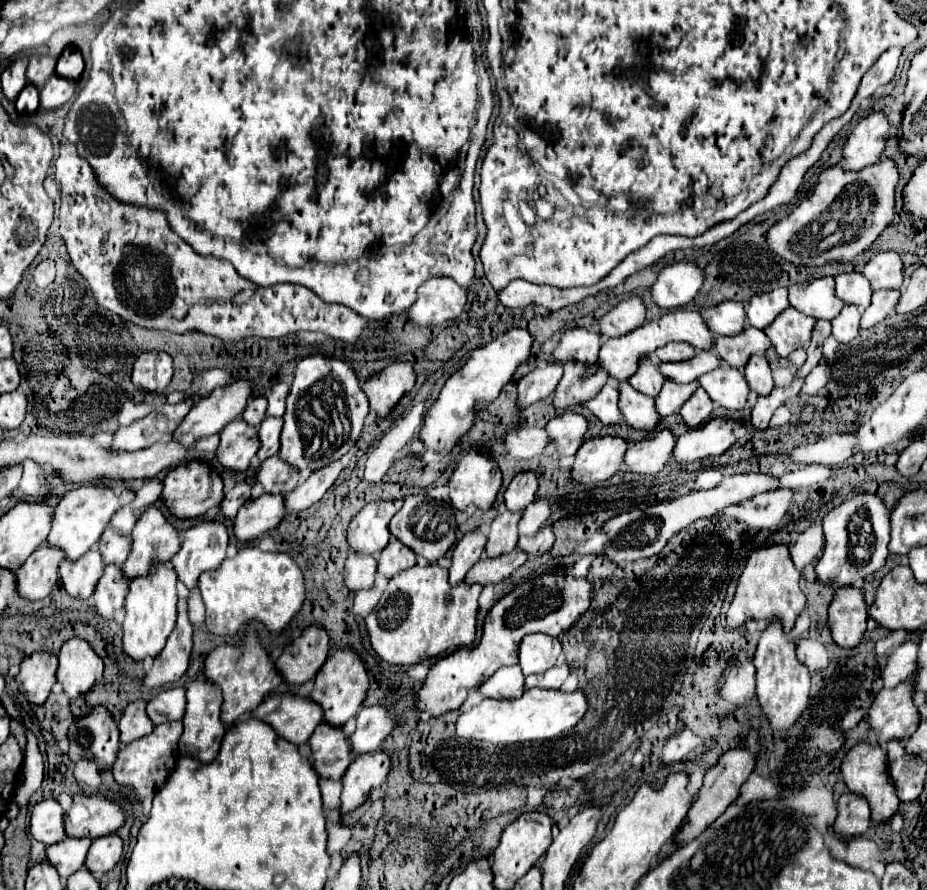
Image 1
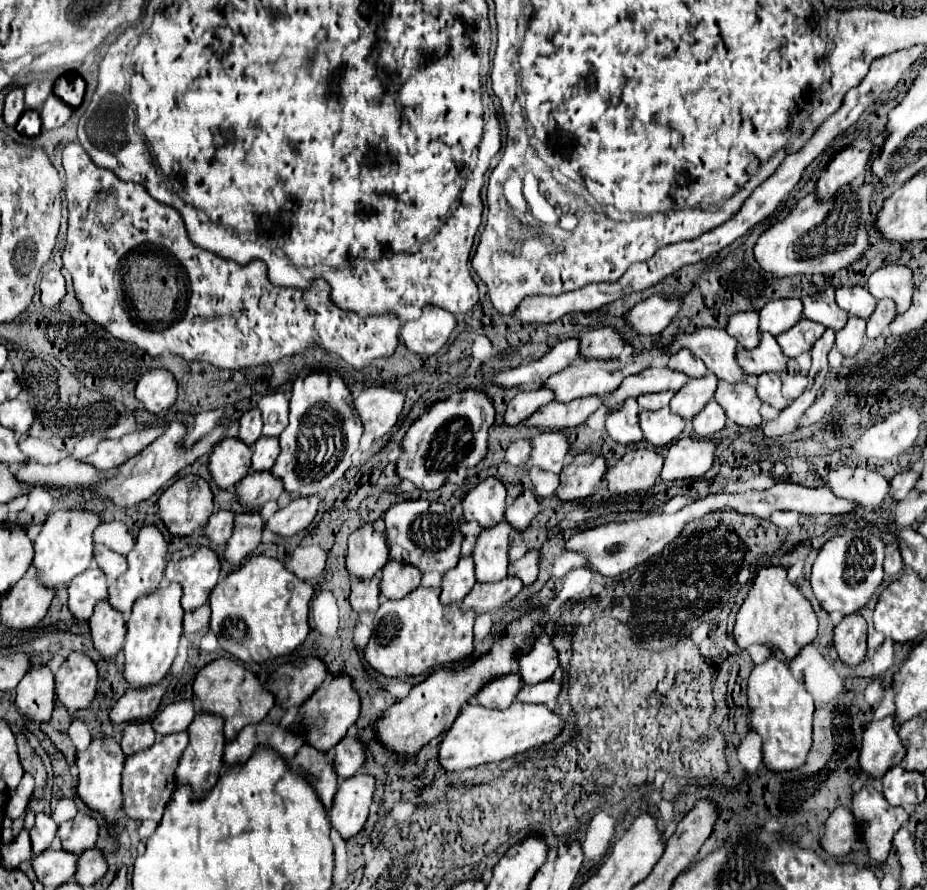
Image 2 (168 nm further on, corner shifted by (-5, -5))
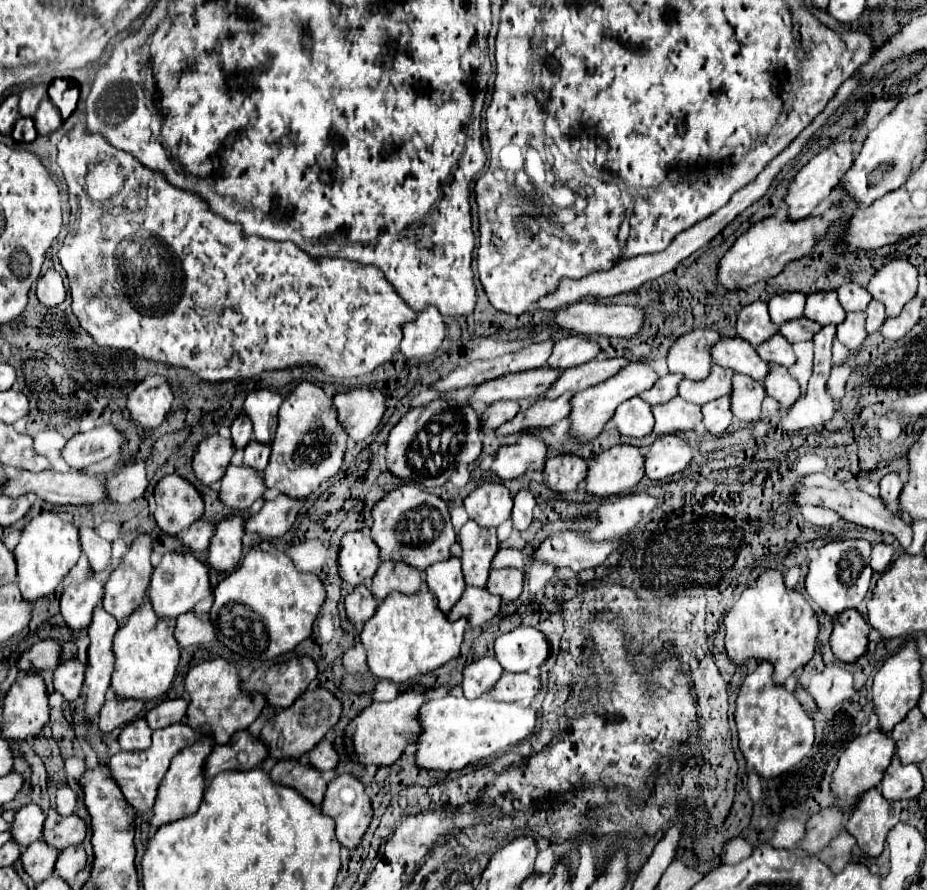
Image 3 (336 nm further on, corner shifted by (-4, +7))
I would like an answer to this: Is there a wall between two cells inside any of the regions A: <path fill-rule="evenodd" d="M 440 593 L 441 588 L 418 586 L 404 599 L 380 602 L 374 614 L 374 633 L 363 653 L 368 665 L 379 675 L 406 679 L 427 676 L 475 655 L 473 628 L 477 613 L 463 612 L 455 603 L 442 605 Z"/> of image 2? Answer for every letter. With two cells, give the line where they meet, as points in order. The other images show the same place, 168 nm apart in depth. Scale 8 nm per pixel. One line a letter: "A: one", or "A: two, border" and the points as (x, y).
A: one

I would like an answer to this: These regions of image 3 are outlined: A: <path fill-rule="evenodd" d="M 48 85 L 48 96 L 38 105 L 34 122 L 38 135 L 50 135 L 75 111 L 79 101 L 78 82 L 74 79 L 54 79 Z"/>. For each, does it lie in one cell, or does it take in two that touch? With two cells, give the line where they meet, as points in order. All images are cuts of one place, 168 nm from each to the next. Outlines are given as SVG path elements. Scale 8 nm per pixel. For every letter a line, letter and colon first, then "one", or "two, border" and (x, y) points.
A: two, border (48, 96), (58, 108), (64, 119)

